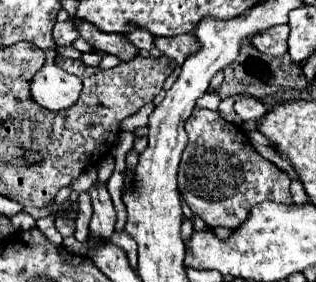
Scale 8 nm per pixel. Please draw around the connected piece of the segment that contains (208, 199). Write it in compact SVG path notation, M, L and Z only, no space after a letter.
M195 108L185 122L185 130L189 144L179 164L179 192L185 196L193 214L203 218L205 224L235 230L247 220L255 204L265 200L293 204L289 176L255 152L243 128L223 120L213 110Z

